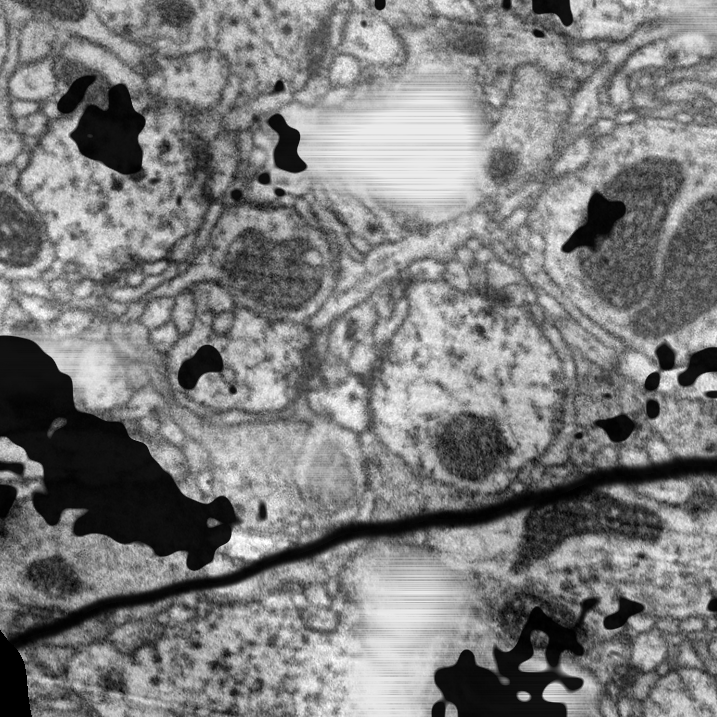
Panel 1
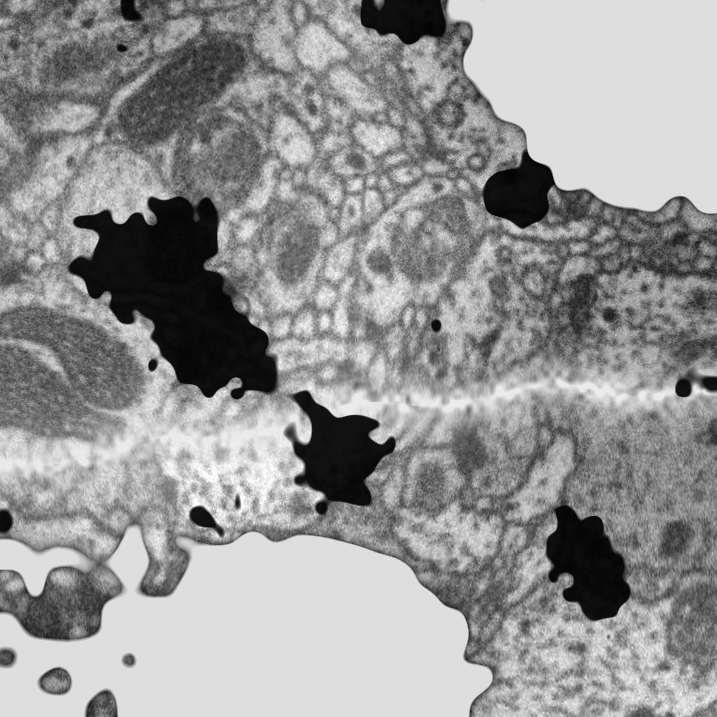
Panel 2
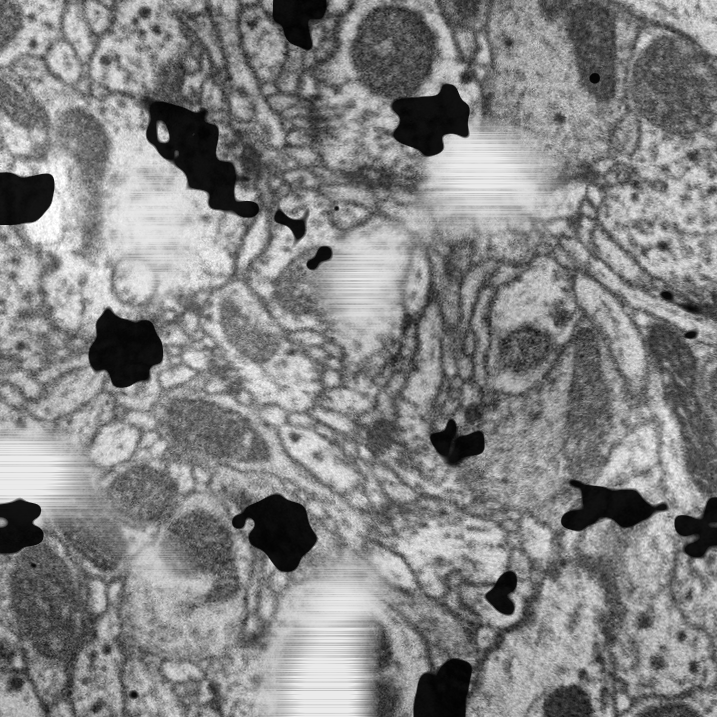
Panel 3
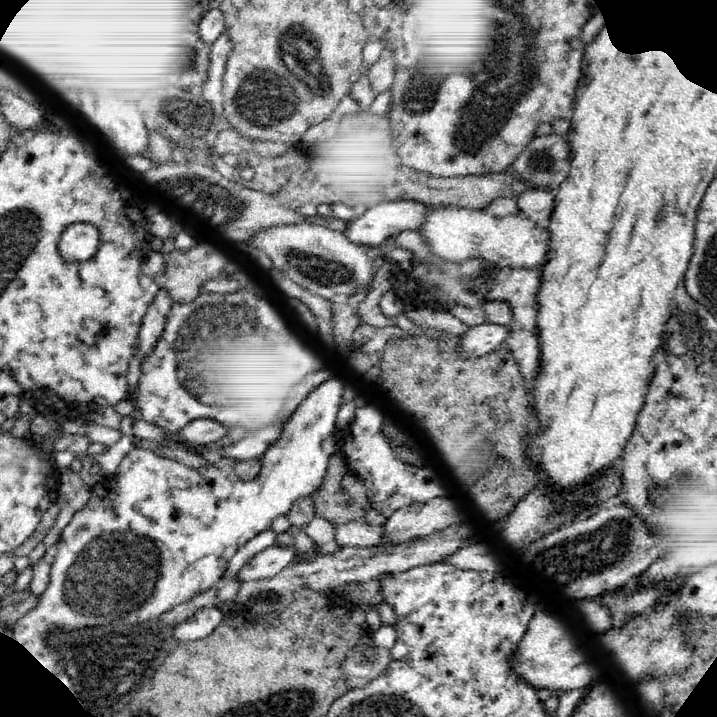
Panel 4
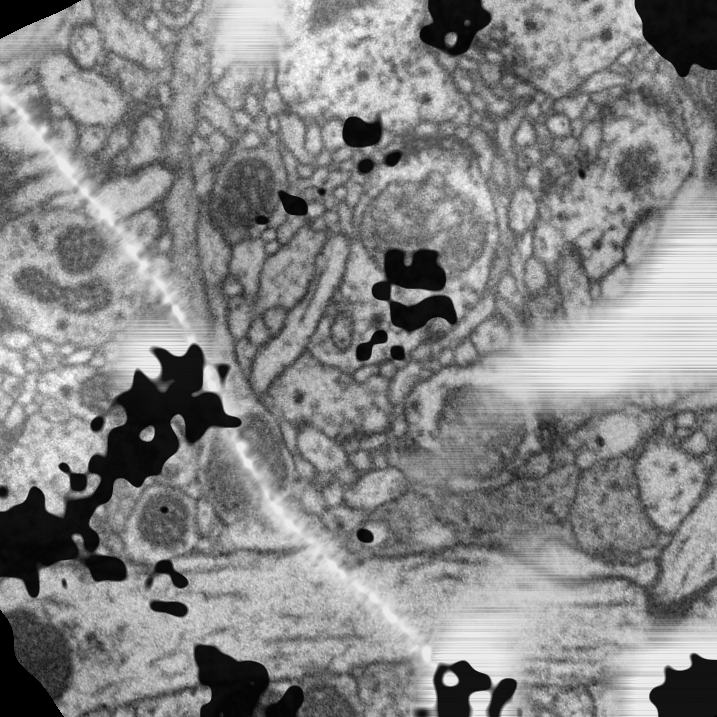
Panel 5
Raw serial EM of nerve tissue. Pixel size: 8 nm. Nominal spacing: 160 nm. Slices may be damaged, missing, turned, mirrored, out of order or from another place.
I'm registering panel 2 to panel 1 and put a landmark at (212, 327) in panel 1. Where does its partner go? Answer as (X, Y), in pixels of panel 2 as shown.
(508, 283)

